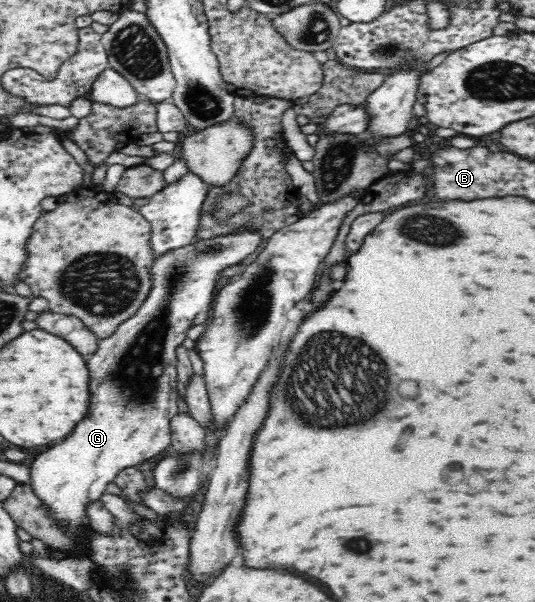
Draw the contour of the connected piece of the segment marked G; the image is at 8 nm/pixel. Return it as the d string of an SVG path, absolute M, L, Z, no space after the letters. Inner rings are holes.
M239 229L235 233L225 233L225 235L217 235L217 237L209 237L209 239L194 239L193 242L185 247L177 247L177 249L171 249L169 253L161 255L161 257L154 257L153 265L153 279L151 279L151 291L147 295L145 301L141 304L141 307L137 310L137 313L127 319L123 325L119 325L119 329L115 330L115 333L111 334L111 337L107 339L101 339L99 341L99 347L97 351L89 357L87 361L87 367L89 367L89 411L87 411L87 417L83 421L79 421L79 425L71 431L71 435L61 443L61 445L55 445L51 447L49 451L41 452L41 455L37 455L32 458L32 463L30 465L31 469L31 479L30 484L34 494L44 503L44 507L48 511L48 515L52 517L56 523L58 523L59 529L64 529L64 531L69 531L74 535L74 537L79 537L81 532L79 529L90 529L89 516L87 516L87 505L93 503L93 501L99 501L101 495L105 493L105 487L115 480L115 477L125 469L126 467L135 467L135 465L144 462L146 459L151 459L155 455L159 455L161 451L165 451L167 447L172 445L171 433L171 421L175 417L175 414L179 412L179 407L177 406L177 397L179 396L177 392L177 354L176 349L178 345L181 345L185 338L187 337L187 330L193 325L201 325L209 319L209 309L211 309L213 301L213 293L215 293L215 283L220 278L220 273L231 267L232 265L238 264L241 260L252 258L252 253L260 246L261 236L258 231L254 229Z

